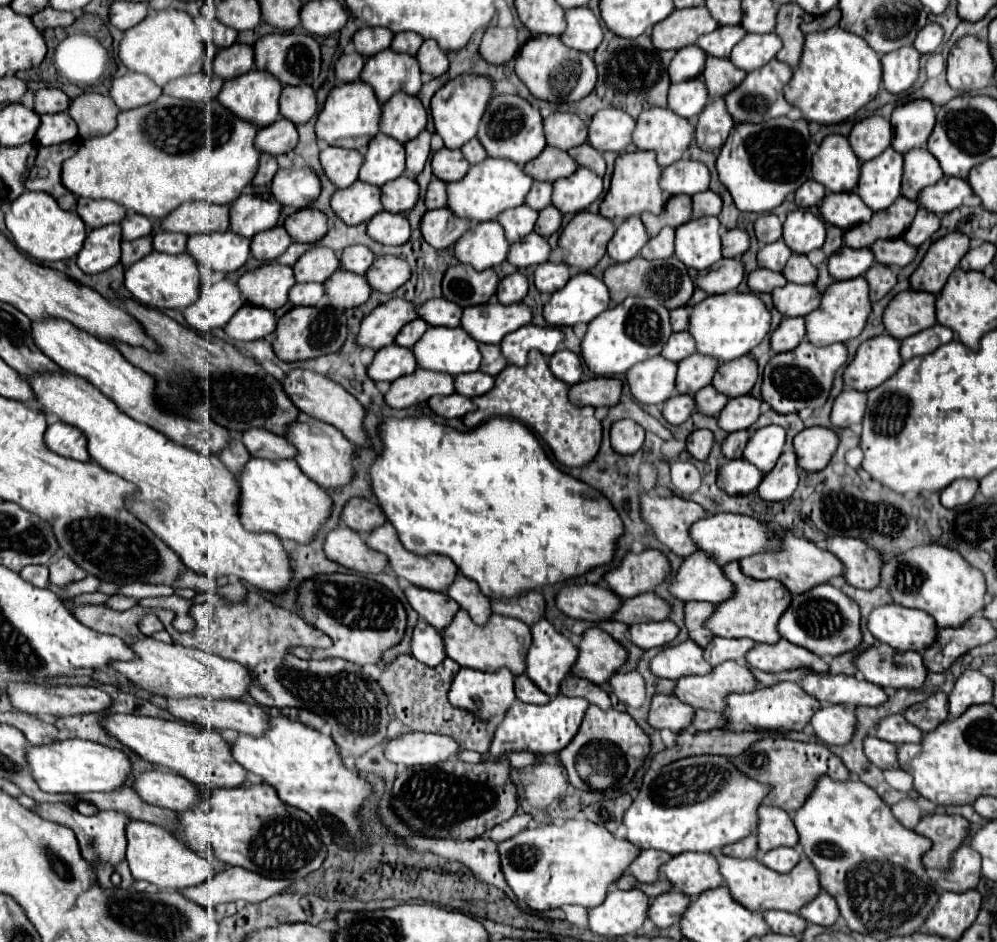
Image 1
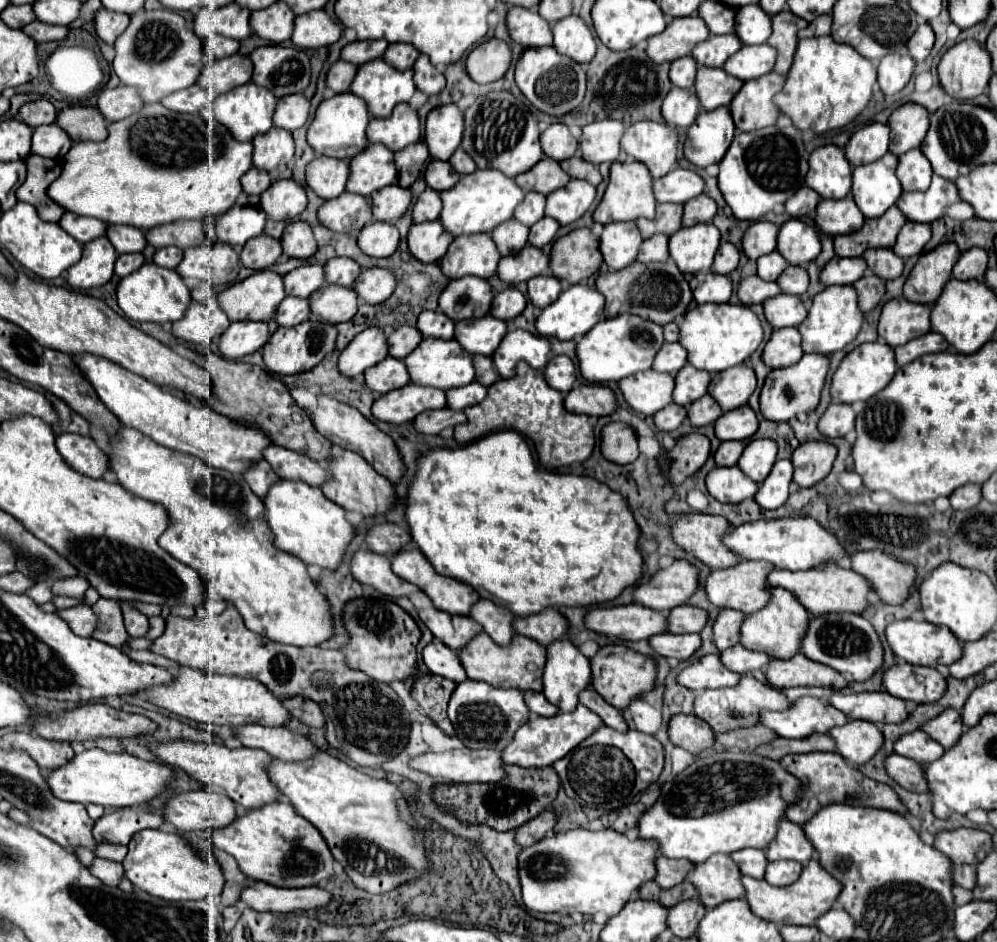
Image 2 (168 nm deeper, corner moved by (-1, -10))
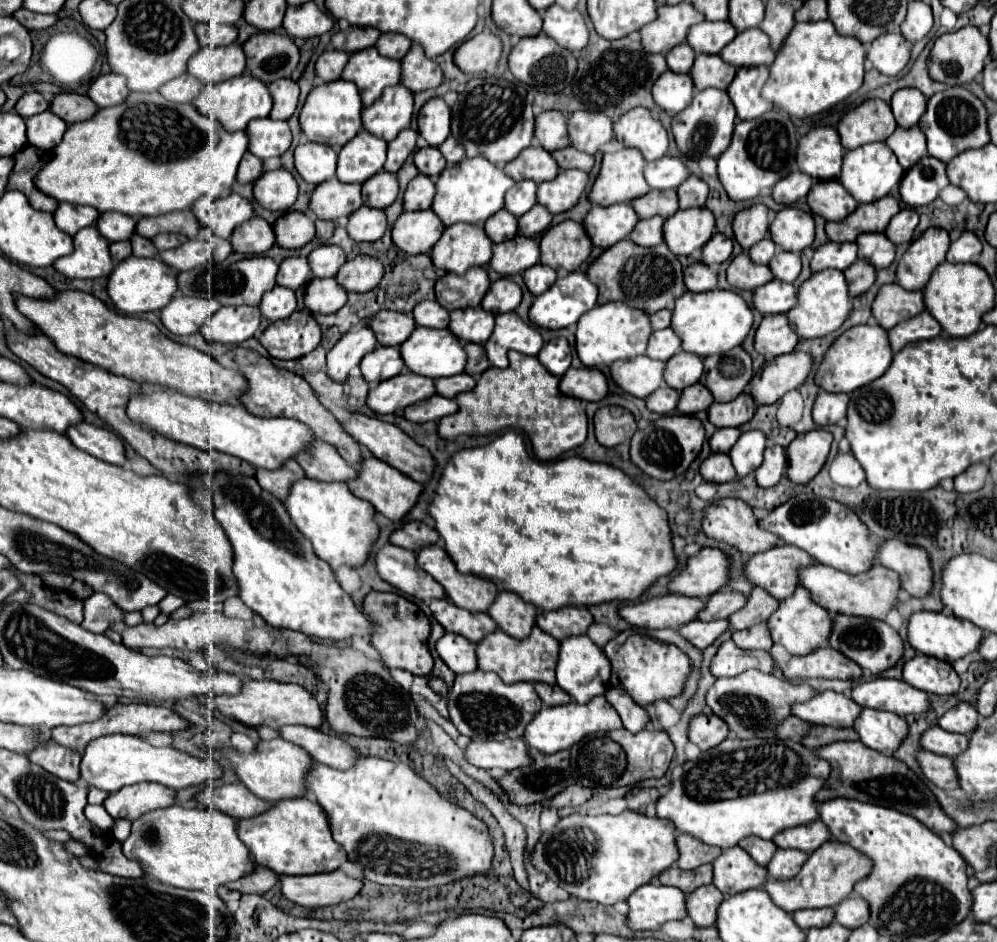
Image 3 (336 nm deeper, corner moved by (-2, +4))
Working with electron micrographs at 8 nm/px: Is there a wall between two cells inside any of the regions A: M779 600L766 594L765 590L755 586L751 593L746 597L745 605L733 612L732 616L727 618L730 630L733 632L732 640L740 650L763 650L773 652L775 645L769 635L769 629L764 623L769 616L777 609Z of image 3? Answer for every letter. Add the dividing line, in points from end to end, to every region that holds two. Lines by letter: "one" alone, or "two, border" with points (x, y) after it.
A: two, border (763, 623), (756, 623), (753, 626), (732, 631)

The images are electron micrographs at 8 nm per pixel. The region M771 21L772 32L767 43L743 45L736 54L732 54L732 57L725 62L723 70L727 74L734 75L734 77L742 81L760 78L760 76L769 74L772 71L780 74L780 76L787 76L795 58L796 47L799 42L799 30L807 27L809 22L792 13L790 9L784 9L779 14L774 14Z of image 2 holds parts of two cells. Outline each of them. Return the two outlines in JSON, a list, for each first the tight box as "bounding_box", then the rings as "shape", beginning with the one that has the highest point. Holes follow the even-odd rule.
[{"bounding_box":[767,9,809,76],"shape":[[[784,9],[771,17],[772,32],[767,44],[777,50],[777,60],[773,71],[780,76],[787,76],[795,58],[799,42],[799,30],[808,26],[809,22]]]},{"bounding_box":[723,43,777,81],"shape":[[[767,43],[743,45],[728,58],[723,70],[742,81],[760,78],[772,72],[777,60],[777,50]]]}]

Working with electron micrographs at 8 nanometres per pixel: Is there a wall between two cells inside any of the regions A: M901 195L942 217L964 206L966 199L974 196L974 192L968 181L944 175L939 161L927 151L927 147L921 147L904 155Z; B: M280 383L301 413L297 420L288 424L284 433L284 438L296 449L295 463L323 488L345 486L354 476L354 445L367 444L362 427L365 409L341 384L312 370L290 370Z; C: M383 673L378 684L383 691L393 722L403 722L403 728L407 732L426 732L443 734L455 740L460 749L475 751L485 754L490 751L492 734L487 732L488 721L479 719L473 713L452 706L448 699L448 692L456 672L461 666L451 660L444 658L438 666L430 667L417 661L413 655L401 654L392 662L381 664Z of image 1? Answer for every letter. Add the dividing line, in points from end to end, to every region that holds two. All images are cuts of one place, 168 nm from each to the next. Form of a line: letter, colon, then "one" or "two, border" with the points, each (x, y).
A: two, border (943, 174), (936, 183), (924, 188), (918, 194), (917, 201)
B: two, border (301, 414), (308, 414), (330, 423), (353, 445)
C: one

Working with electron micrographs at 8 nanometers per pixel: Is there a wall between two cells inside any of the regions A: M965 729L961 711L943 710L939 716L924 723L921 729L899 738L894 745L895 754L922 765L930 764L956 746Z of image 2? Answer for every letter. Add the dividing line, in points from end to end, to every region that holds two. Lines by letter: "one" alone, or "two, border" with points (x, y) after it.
A: two, border (920, 729), (933, 738), (946, 749)

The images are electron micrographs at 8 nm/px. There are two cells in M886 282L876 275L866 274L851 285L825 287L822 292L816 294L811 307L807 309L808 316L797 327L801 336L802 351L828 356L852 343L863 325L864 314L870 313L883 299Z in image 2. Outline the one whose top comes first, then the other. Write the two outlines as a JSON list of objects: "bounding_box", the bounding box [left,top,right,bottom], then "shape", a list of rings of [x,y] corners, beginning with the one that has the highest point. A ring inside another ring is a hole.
[{"bounding_box":[851,274,886,314],"shape":[[[866,274],[851,284],[857,293],[858,308],[863,314],[870,313],[883,299],[886,293],[886,282],[882,278],[877,278],[876,275]]]},{"bounding_box":[797,285,864,356],"shape":[[[851,285],[825,287],[822,292],[814,296],[811,307],[807,311],[808,316],[797,327],[804,353],[828,356],[840,351],[856,339],[863,325],[864,314],[858,308],[857,293]]]}]

